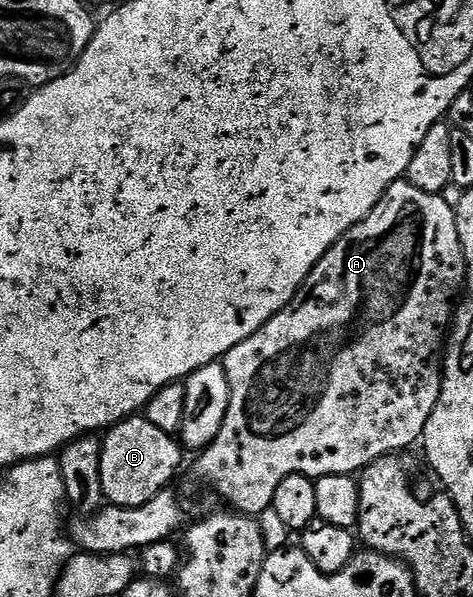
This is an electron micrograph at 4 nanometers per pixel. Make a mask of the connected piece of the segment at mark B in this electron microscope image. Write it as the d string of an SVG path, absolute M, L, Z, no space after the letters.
M134 415L114 425L104 434L101 442L103 463L103 491L106 502L119 507L139 507L155 495L170 488L173 476L181 465L183 446L176 436L159 431L148 416Z

